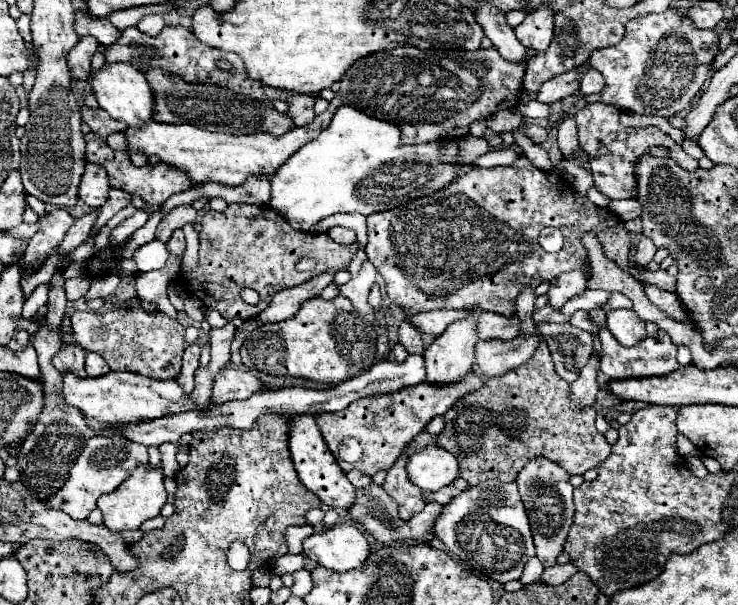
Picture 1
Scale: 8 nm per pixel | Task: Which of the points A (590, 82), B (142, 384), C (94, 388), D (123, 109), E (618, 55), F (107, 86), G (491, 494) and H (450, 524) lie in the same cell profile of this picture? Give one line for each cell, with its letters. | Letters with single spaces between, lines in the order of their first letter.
A
B C
D F
E
G H

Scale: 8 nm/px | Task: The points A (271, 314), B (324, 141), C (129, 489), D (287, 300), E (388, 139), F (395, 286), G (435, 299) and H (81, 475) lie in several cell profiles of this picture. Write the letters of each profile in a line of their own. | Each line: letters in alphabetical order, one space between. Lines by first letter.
A D
B E
C
F G
H

